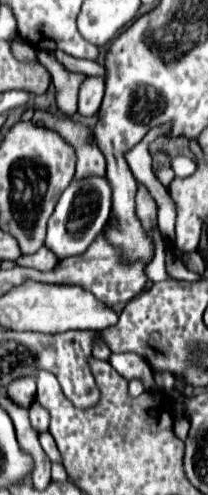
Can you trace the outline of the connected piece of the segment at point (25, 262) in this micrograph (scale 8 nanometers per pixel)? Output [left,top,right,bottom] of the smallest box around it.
[16,247,56,271]

